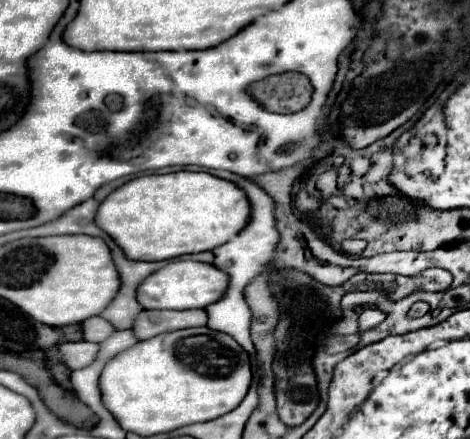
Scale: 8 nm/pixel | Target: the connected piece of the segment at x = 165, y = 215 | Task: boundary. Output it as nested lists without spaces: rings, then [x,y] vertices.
[[[178,171],[170,175],[142,175],[114,189],[100,203],[100,209],[96,211],[96,225],[100,225],[100,229],[104,229],[110,237],[114,237],[114,241],[120,245],[120,249],[124,249],[124,255],[128,259],[166,261],[188,253],[212,251],[214,247],[234,237],[240,229],[244,229],[248,217],[250,217],[248,199],[240,187],[232,185],[230,181],[218,179],[210,173]]]

